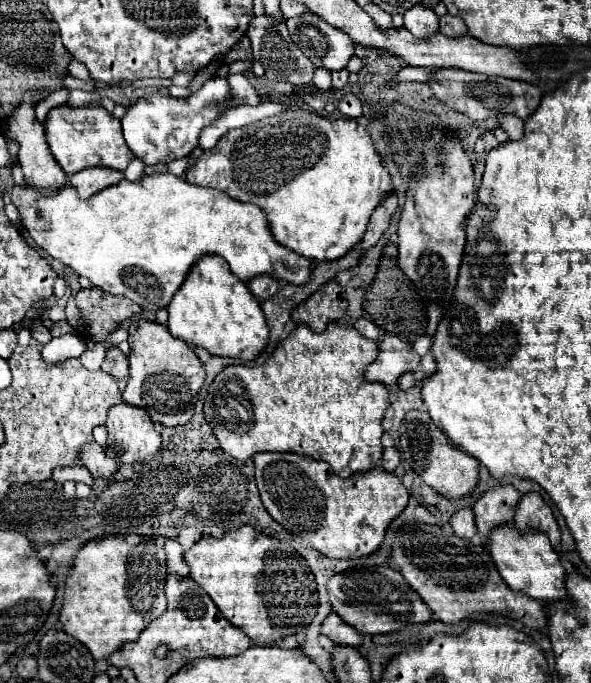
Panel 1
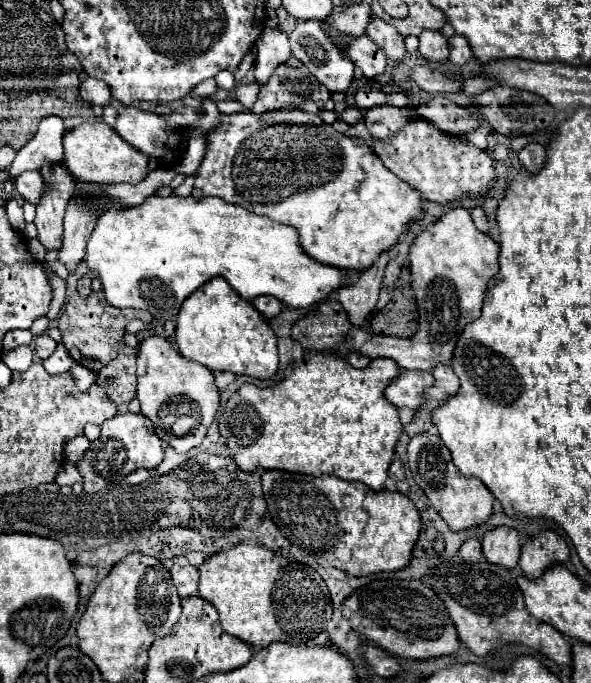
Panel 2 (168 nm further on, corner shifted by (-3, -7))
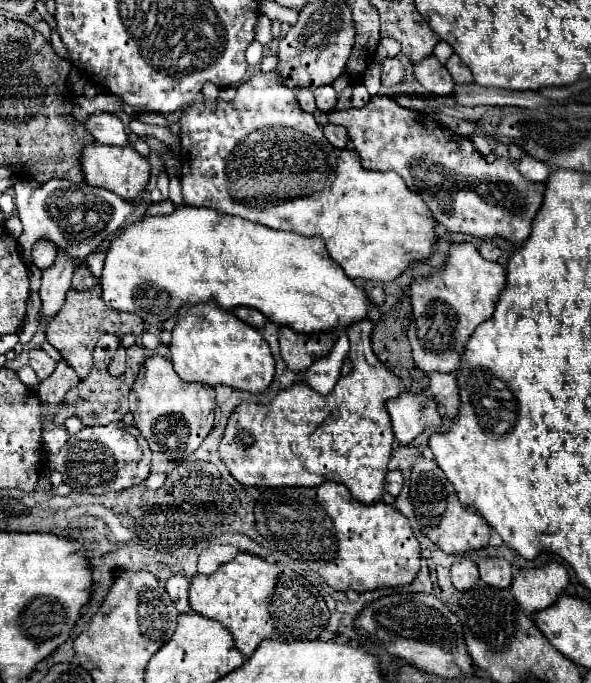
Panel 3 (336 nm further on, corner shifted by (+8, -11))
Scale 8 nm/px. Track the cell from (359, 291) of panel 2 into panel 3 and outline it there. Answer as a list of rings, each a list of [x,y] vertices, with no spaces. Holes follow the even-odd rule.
[[[370,319],[353,322],[345,328],[345,334],[350,341],[348,358],[352,362],[352,370],[351,374],[341,376],[337,380],[329,396],[321,396],[305,382],[295,382],[291,388],[283,390],[271,406],[241,402],[231,412],[223,438],[219,442],[219,454],[233,478],[237,478],[243,486],[271,486],[271,488],[319,486],[327,480],[333,480],[333,482],[345,484],[355,496],[355,500],[361,500],[365,504],[373,504],[381,500],[381,496],[385,494],[383,480],[387,474],[387,462],[391,458],[391,444],[393,444],[393,430],[391,430],[389,414],[385,410],[385,402],[399,394],[399,378],[393,376],[385,368],[385,364],[381,364],[379,358],[375,356],[371,347],[372,330],[373,322]]]

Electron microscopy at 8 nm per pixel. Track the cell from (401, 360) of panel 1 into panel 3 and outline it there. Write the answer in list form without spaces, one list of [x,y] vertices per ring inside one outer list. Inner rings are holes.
[[[401,392],[397,398],[387,402],[387,410],[389,410],[393,432],[399,444],[409,444],[423,430],[441,426],[437,404],[427,394]]]

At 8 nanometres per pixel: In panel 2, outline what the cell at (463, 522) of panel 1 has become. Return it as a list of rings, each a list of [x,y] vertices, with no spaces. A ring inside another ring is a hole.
[[[474,538],[466,540],[462,544],[462,548],[460,548],[460,556],[462,556],[464,562],[478,562],[478,560],[482,560],[482,546],[480,546],[480,542],[474,540]]]

